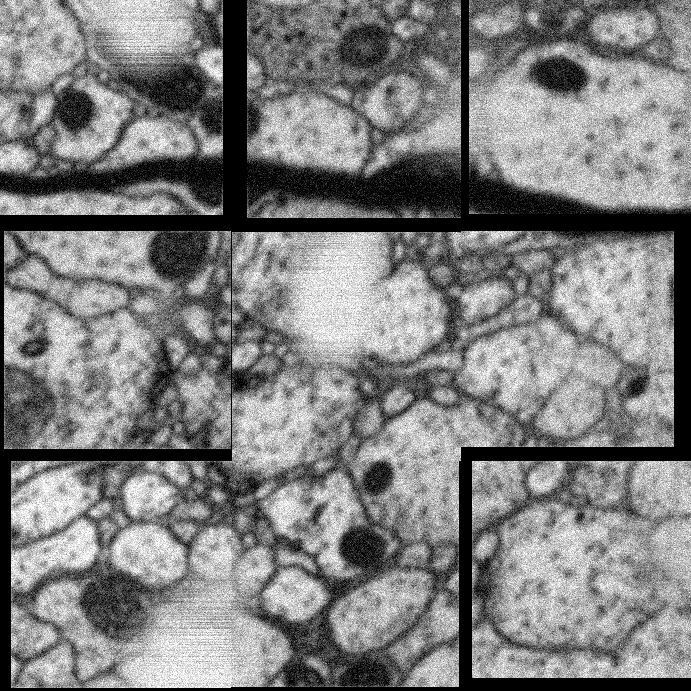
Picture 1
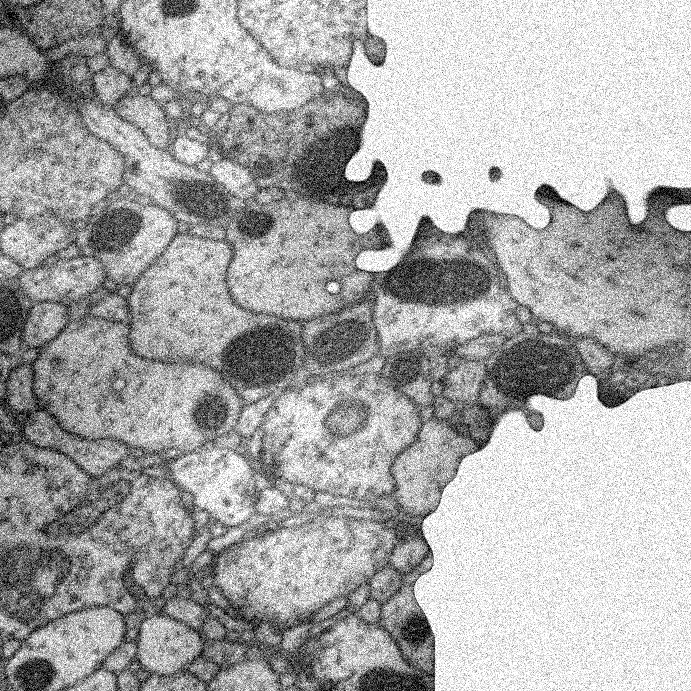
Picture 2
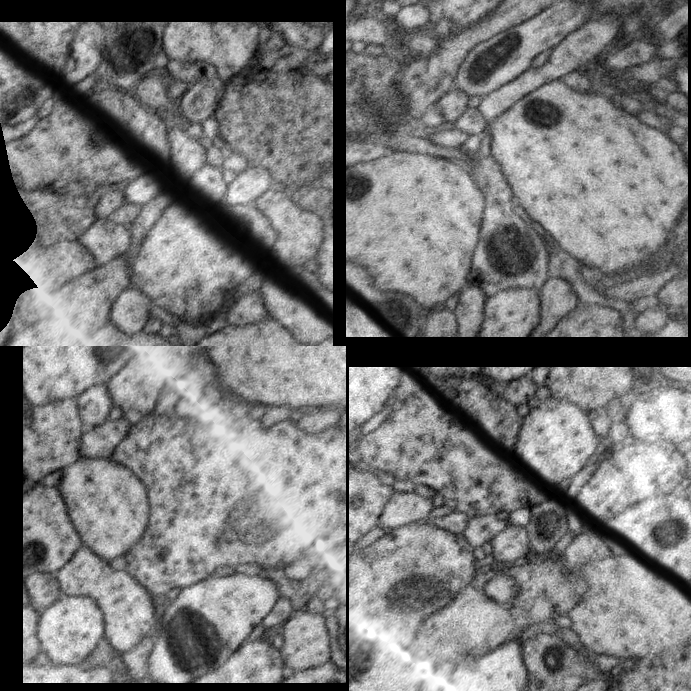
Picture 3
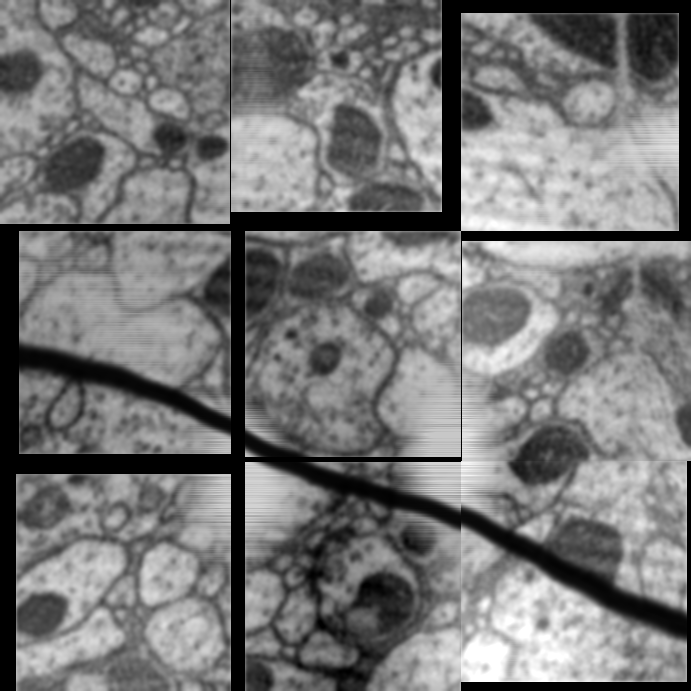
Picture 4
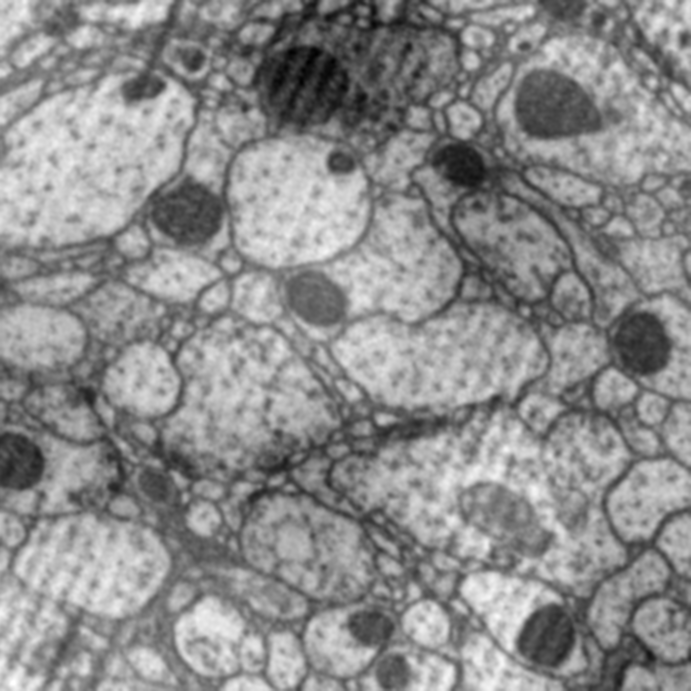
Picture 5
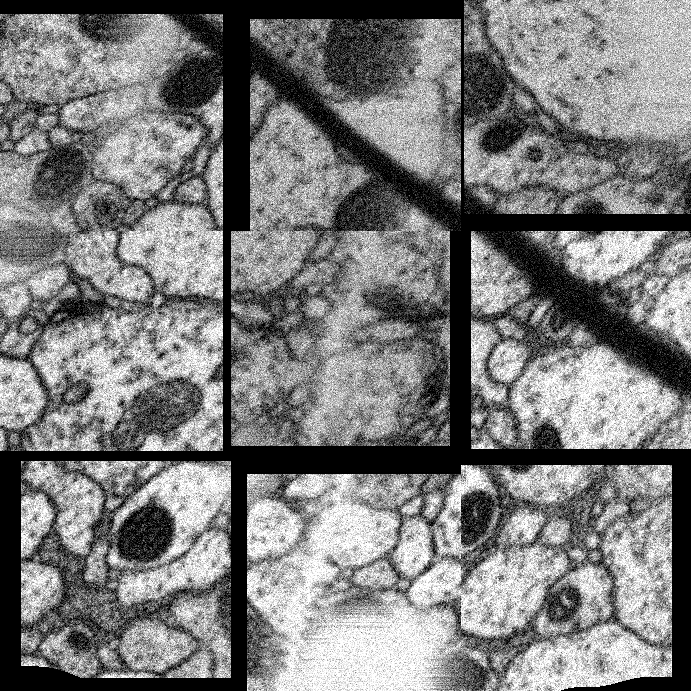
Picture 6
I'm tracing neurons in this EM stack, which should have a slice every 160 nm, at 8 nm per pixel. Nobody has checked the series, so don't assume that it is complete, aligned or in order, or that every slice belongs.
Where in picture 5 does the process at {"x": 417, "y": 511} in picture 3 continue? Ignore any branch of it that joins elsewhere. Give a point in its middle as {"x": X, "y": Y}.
{"x": 312, "y": 475}

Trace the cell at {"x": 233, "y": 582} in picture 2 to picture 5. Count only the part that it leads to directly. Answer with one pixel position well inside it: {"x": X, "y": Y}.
{"x": 326, "y": 556}

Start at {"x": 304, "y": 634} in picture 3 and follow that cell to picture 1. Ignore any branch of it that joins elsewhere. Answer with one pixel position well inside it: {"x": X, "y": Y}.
{"x": 145, "y": 498}

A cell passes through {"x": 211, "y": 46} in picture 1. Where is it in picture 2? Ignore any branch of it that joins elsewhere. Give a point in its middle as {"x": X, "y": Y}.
{"x": 238, "y": 180}

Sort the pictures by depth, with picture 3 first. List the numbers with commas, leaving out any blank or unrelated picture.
3, 5, 6, 4, 2, 1

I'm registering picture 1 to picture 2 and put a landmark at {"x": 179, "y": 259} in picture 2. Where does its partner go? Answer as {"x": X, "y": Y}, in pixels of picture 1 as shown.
{"x": 156, "y": 145}

